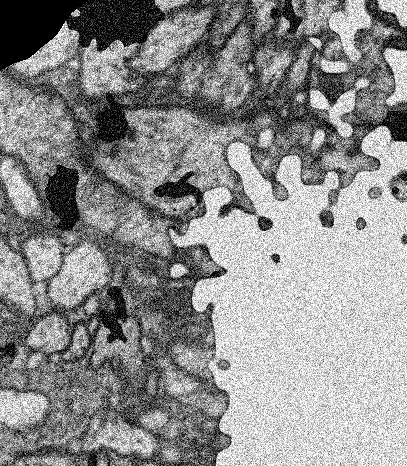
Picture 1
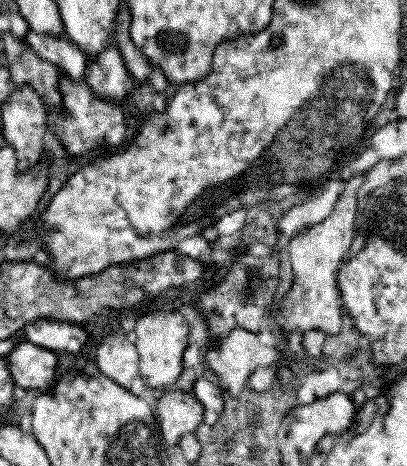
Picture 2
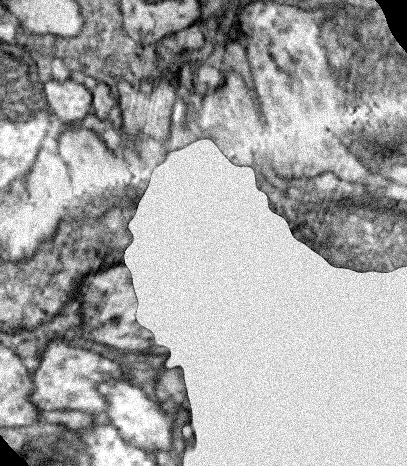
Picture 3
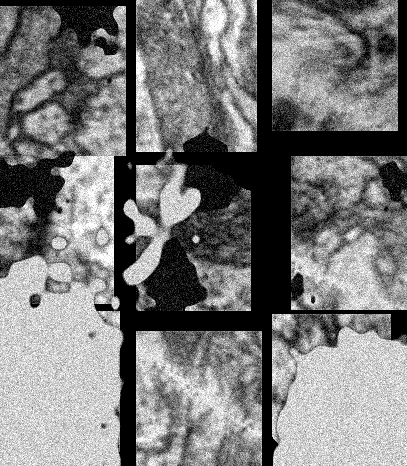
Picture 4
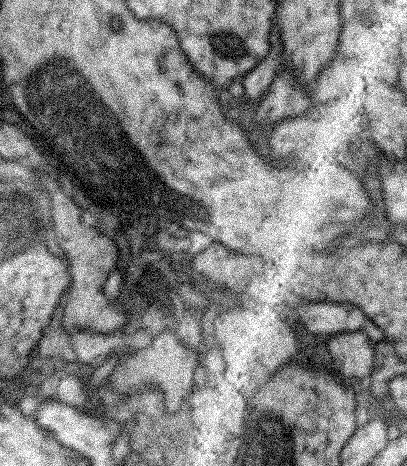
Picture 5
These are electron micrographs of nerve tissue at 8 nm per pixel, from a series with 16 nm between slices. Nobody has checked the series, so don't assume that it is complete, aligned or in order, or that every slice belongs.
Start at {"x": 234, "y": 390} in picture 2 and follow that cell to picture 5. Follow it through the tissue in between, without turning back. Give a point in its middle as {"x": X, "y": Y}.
{"x": 164, "y": 362}

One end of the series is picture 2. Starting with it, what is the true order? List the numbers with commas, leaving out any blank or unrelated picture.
2, 4, 3, 1, 5

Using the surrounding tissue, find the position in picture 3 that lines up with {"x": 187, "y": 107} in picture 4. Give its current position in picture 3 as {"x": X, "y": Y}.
{"x": 339, "y": 233}

